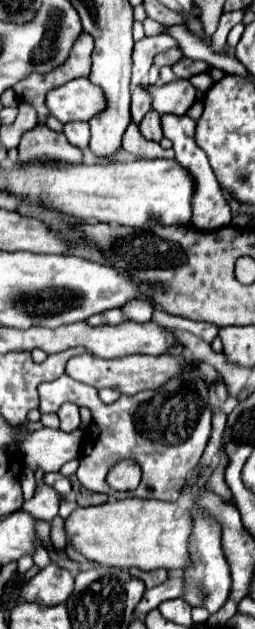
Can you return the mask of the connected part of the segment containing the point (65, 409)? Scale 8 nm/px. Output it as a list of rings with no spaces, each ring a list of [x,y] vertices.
[[[65,403],[65,405],[61,405],[61,409],[59,409],[57,415],[59,415],[59,419],[61,419],[61,429],[63,429],[65,433],[73,433],[73,431],[79,429],[81,419],[79,419],[79,407],[77,407],[77,405]]]

